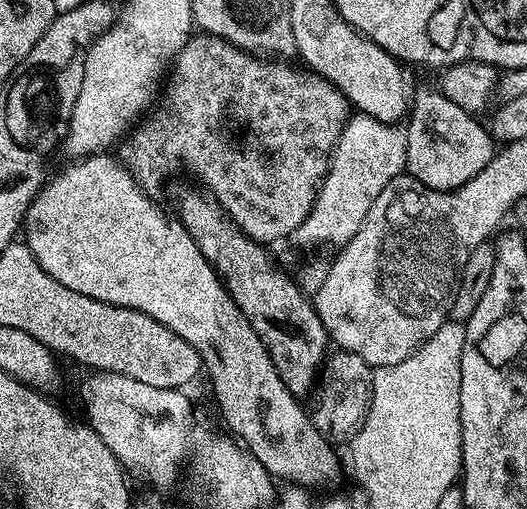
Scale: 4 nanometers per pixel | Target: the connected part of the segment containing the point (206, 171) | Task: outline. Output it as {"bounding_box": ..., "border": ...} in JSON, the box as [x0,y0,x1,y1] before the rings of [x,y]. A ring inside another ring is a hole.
{"bounding_box":[119,34,351,245],"border":[[[194,34],[185,42],[185,48],[177,52],[177,58],[168,72],[167,82],[164,84],[155,106],[148,112],[147,118],[140,125],[134,126],[128,132],[124,142],[120,144],[120,147],[122,147],[121,155],[119,154],[119,162],[133,175],[133,179],[138,186],[149,193],[153,193],[153,190],[182,163],[198,179],[194,180],[217,199],[217,204],[229,216],[231,222],[247,237],[251,237],[257,243],[266,245],[277,243],[280,239],[287,238],[288,235],[290,238],[297,232],[299,225],[303,225],[307,213],[311,213],[313,203],[317,200],[317,189],[320,187],[321,181],[325,178],[329,168],[329,159],[332,157],[335,145],[343,133],[345,122],[349,120],[351,114],[349,99],[334,83],[327,81],[321,75],[313,74],[308,69],[296,71],[292,67],[293,65],[289,61],[274,61],[269,57],[251,55],[249,52],[241,51],[235,45],[231,45],[226,39],[220,39],[214,35]],[[236,127],[246,127],[253,134],[253,140],[250,143],[244,143],[243,140],[237,139],[236,133],[233,132]]]}

